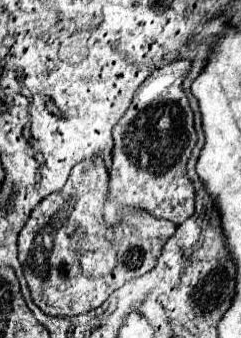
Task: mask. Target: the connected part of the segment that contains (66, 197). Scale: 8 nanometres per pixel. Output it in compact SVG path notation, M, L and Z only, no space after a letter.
M92 156L90 160L82 160L72 168L66 186L46 196L32 212L24 230L20 232L18 260L24 268L24 276L32 292L34 304L48 316L62 316L62 318L78 316L102 306L106 298L114 290L124 286L128 280L134 280L150 272L158 260L158 252L162 252L162 244L166 244L166 240L170 240L170 236L176 232L174 222L158 220L146 214L144 210L128 212L122 218L122 224L110 230L102 218L106 192L108 192L108 172L102 156Z

